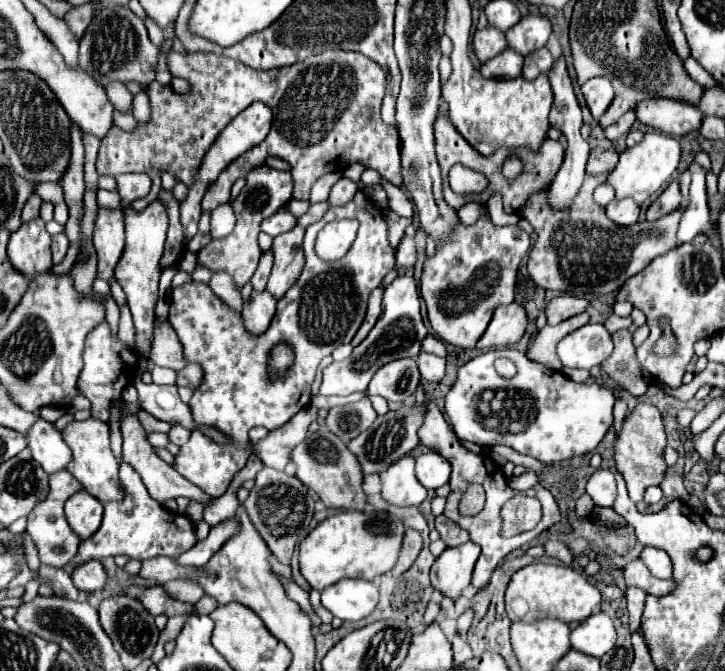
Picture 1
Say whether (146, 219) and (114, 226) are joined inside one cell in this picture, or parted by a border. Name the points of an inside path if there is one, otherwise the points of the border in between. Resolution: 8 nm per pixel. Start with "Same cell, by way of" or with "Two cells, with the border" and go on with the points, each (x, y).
Two cells, with the border (114, 279), (115, 268), (117, 267), (117, 264), (119, 263), (121, 256), (124, 254), (124, 249), (126, 246), (124, 211)

